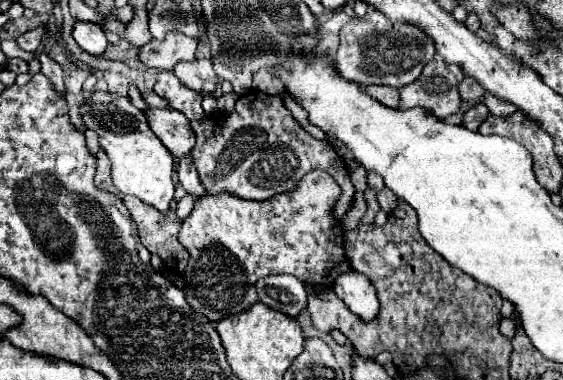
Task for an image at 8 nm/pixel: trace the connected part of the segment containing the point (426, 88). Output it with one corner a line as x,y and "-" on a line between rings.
434,56
420,74
418,80
400,88
400,110
420,106
432,116
444,120
446,116
458,112
460,96
458,82
464,78
460,64
446,64
442,56

